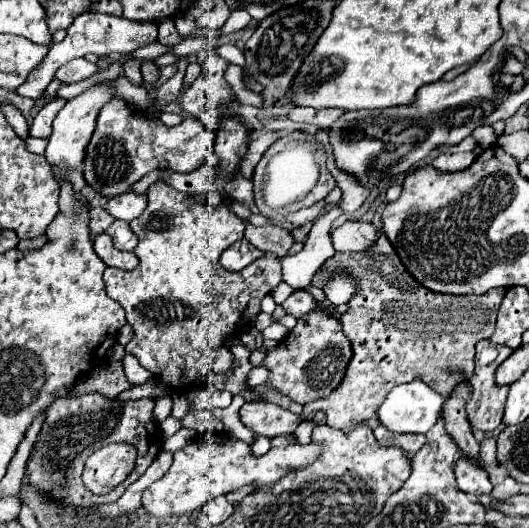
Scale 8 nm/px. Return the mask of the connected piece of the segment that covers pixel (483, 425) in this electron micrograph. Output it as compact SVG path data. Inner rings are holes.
M481 341L477 345L475 375L469 379L473 395L467 401L467 419L473 427L479 427L485 433L495 431L503 421L503 405L509 393L509 385L499 385L495 381L495 371L511 353L513 349L489 345L489 341ZM487 349L495 351L495 359L483 363L483 357L487 357Z

